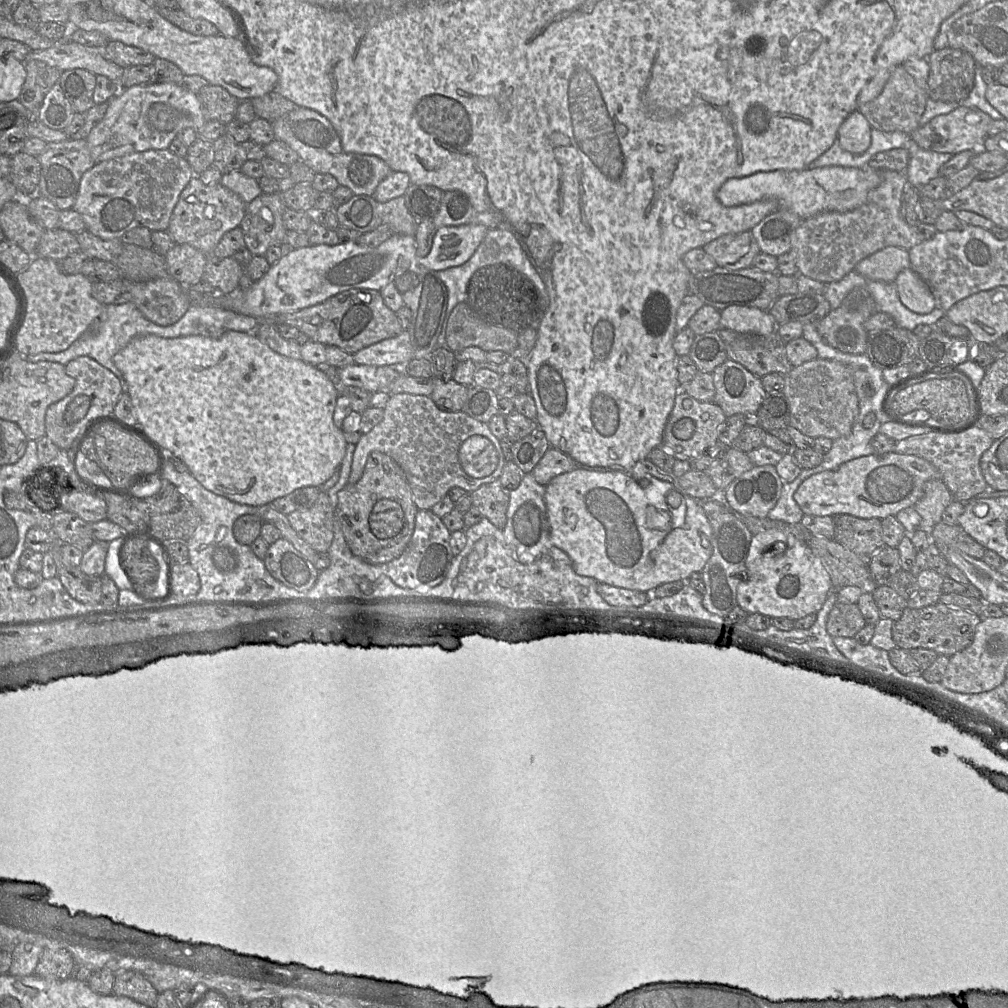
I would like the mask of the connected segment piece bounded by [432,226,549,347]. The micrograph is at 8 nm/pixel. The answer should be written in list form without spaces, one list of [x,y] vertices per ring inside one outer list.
[[[507,226],[488,229],[487,234],[474,254],[465,263],[440,271],[432,271],[432,274],[440,279],[447,290],[446,308],[440,316],[437,347],[446,347],[444,320],[446,319],[446,314],[451,312],[454,306],[460,302],[466,302],[473,312],[483,321],[504,327],[515,333],[520,333],[528,328],[538,329],[548,309],[549,295],[544,281],[514,230]]]

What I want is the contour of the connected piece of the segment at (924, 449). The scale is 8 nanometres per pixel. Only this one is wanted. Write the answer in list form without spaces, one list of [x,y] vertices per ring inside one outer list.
[[[979,426],[953,434],[928,431],[897,441],[894,452],[915,455],[930,462],[940,473],[940,479],[950,491],[953,500],[966,503],[987,491],[987,483],[980,468],[980,458],[993,441],[993,438]]]

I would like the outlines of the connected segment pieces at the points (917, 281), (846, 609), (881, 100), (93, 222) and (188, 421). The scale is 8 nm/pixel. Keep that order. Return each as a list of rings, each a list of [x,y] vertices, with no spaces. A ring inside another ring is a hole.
[[[910,267],[897,275],[895,285],[900,301],[912,312],[926,314],[936,308],[929,287]]]
[[[836,603],[831,609],[826,630],[832,637],[854,637],[866,625],[857,604]]]
[[[896,67],[882,92],[872,101],[859,108],[859,111],[867,118],[869,124],[883,132],[902,131],[911,135],[918,127],[920,119],[925,111],[928,93],[920,88],[914,78],[903,68]]]
[[[151,149],[96,162],[80,180],[73,209],[85,222],[85,228],[105,240],[120,240],[128,230],[144,226],[150,231],[166,231],[179,196],[194,177],[186,158],[179,157],[168,149]]]
[[[224,331],[217,338],[191,335],[133,338],[114,357],[137,424],[167,454],[180,459],[207,490],[251,506],[270,504],[296,489],[322,486],[333,476],[347,442],[333,422],[338,392],[324,371],[270,349],[252,333]]]

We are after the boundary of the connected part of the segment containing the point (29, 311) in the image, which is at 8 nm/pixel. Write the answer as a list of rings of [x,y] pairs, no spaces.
[[[33,256],[29,265],[18,273],[19,283],[27,299],[26,316],[17,336],[17,352],[23,357],[32,357],[41,353],[57,353],[68,349],[84,336],[100,317],[104,305],[91,293],[92,281],[83,274],[64,274],[58,261]]]

